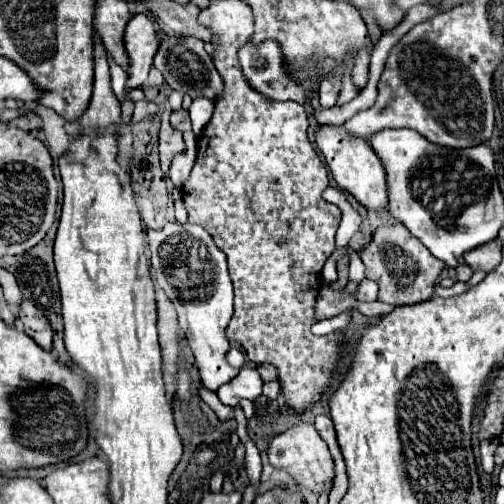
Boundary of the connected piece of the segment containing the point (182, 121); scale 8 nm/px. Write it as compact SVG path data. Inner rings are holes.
M182 109L182 111L176 111L176 113L172 113L172 117L170 117L170 125L174 127L174 129L178 129L178 131L188 131L190 129L190 117L188 117L188 113Z

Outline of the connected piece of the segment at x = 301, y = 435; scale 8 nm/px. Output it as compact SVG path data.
M314 423L288 425L282 433L274 435L268 447L268 459L272 467L288 471L312 497L318 497L324 489L324 483L334 479L334 463L332 463L328 445L316 431Z

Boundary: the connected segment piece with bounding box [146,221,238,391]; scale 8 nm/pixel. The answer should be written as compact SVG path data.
M168 221L158 229L146 227L146 241L150 247L150 263L154 269L154 281L166 291L176 307L178 323L186 333L188 345L196 357L200 379L206 389L216 391L238 375L238 369L226 363L226 351L230 347L224 329L232 317L232 281L226 267L226 255L216 247L214 239L200 225L180 225Z

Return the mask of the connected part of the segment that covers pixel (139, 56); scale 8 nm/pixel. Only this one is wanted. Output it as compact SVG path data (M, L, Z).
M148 13L134 15L126 25L124 35L126 51L130 55L130 75L128 75L128 87L142 87L142 83L148 77L148 71L152 67L152 59L158 51L160 39L156 33L156 23Z

